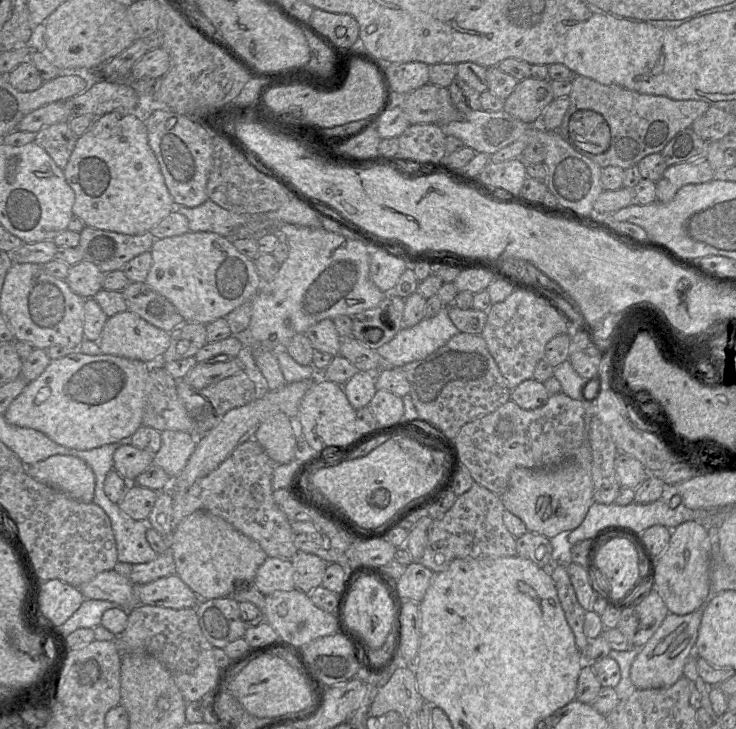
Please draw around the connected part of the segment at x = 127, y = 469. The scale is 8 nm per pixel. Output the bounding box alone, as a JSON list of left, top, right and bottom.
[113,442,154,483]

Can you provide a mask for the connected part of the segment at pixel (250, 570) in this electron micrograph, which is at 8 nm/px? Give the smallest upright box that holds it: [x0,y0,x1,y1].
[169,510,267,600]

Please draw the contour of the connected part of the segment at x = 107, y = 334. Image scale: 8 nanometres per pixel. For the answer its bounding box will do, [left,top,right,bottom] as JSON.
[98,310,170,364]

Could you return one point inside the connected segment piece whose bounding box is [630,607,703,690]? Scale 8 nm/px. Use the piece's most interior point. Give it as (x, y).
(660, 663)

